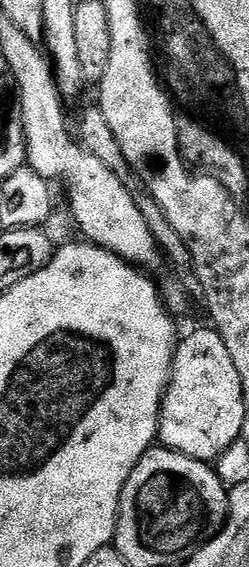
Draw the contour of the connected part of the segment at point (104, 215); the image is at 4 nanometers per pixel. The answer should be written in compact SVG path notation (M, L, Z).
M44 72L22 73L20 96L24 99L22 135L26 141L27 163L39 176L57 176L68 183L68 200L72 203L72 216L84 235L81 237L89 244L115 252L127 264L135 264L141 270L153 270L162 264L160 247L154 234L150 234L150 226L146 226L146 218L139 213L130 189L94 154L77 143L74 136L72 141L68 124L64 121L64 104L49 73L48 76Z

